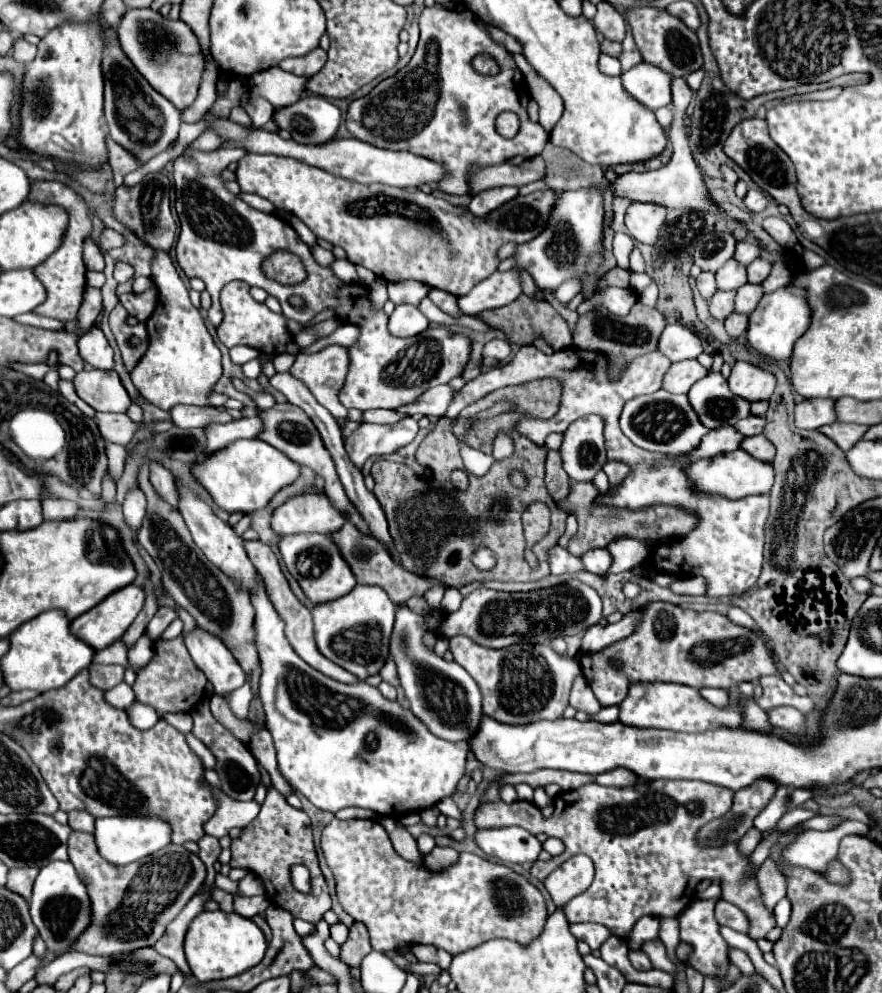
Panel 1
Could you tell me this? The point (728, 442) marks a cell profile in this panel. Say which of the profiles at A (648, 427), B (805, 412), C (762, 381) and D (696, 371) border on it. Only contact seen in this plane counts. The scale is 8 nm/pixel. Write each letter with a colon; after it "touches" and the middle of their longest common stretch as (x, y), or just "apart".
A: touches (701, 438)
B: apart
C: apart
D: apart

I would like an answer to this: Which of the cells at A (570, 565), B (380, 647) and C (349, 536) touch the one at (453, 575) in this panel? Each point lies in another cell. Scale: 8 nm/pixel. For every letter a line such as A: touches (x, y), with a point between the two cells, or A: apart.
A: touches (547, 558)
B: apart
C: touches (418, 575)

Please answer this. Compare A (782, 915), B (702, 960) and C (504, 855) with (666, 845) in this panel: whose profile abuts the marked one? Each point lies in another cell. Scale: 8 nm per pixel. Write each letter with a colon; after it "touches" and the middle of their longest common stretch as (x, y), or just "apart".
A: touches (775, 917)
B: touches (685, 908)
C: touches (506, 826)

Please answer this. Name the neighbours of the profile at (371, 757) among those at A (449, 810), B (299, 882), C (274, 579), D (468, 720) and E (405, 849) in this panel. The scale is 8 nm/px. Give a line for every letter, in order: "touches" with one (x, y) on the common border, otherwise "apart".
A: touches (442, 798)
B: apart
C: touches (294, 649)
D: touches (433, 732)
E: touches (387, 816)

